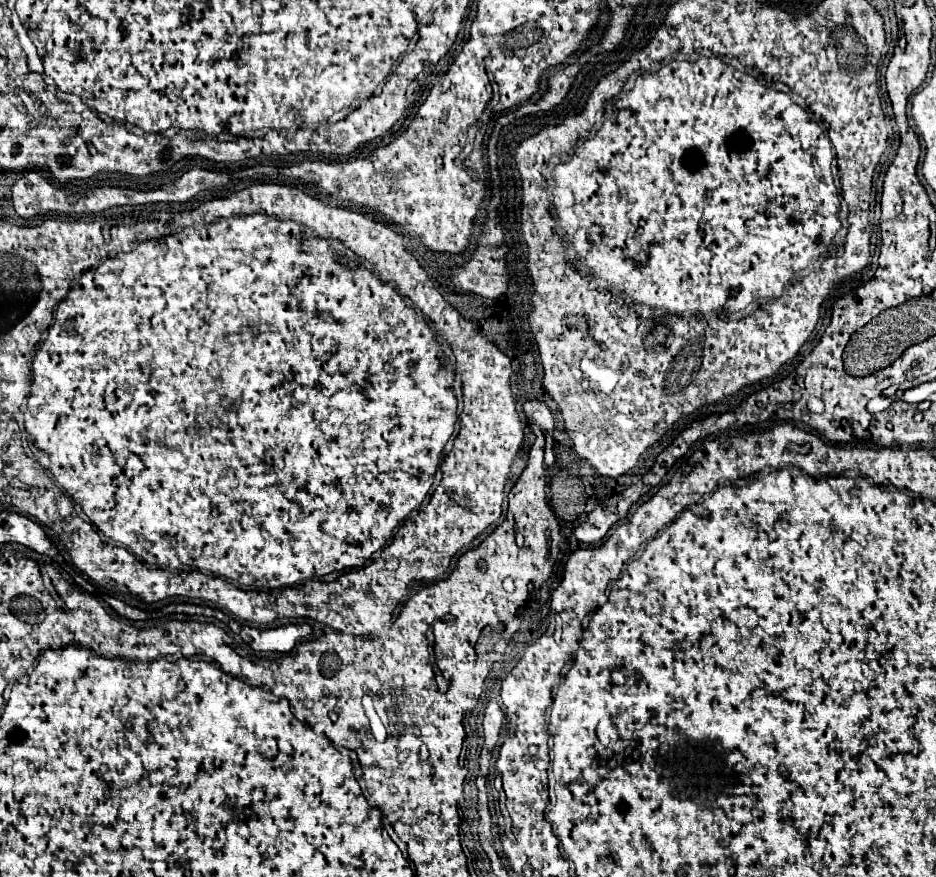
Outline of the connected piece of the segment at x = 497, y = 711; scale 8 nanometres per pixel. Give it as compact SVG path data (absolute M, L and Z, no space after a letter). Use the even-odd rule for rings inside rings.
M491 700L485 708L485 718L483 718L483 750L481 754L491 754L491 750L495 748L499 732L501 732L501 722L503 722L503 710L499 708L499 704L495 700Z

